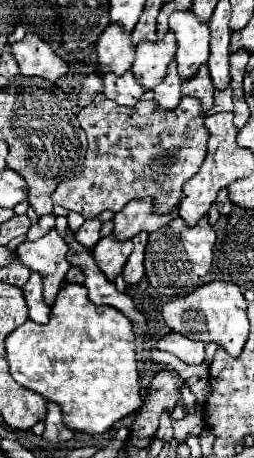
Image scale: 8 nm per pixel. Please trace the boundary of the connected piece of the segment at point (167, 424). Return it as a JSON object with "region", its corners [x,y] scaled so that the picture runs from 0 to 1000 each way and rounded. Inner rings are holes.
{"region":[[[646,897],[630,906],[630,932],[614,941],[614,954],[622,959],[646,959],[646,963],[669,963],[677,959],[677,945],[685,945],[685,937],[677,937],[677,910],[669,910],[661,897]]]}

